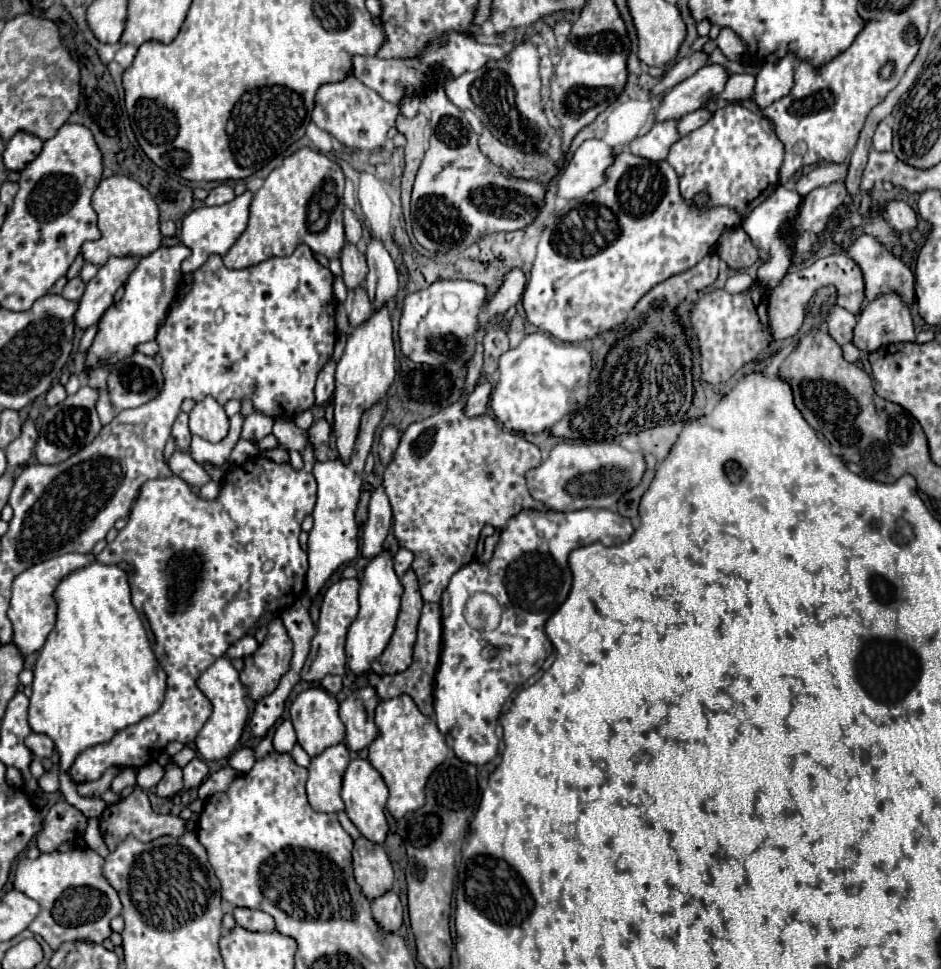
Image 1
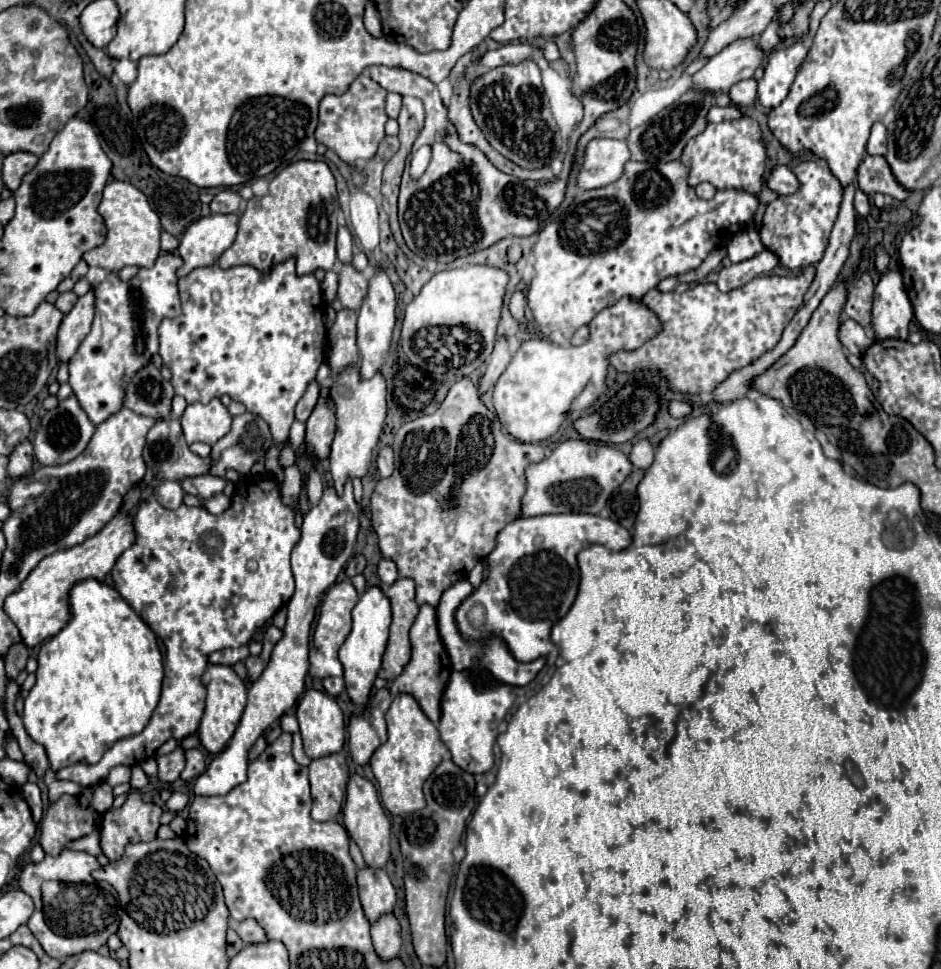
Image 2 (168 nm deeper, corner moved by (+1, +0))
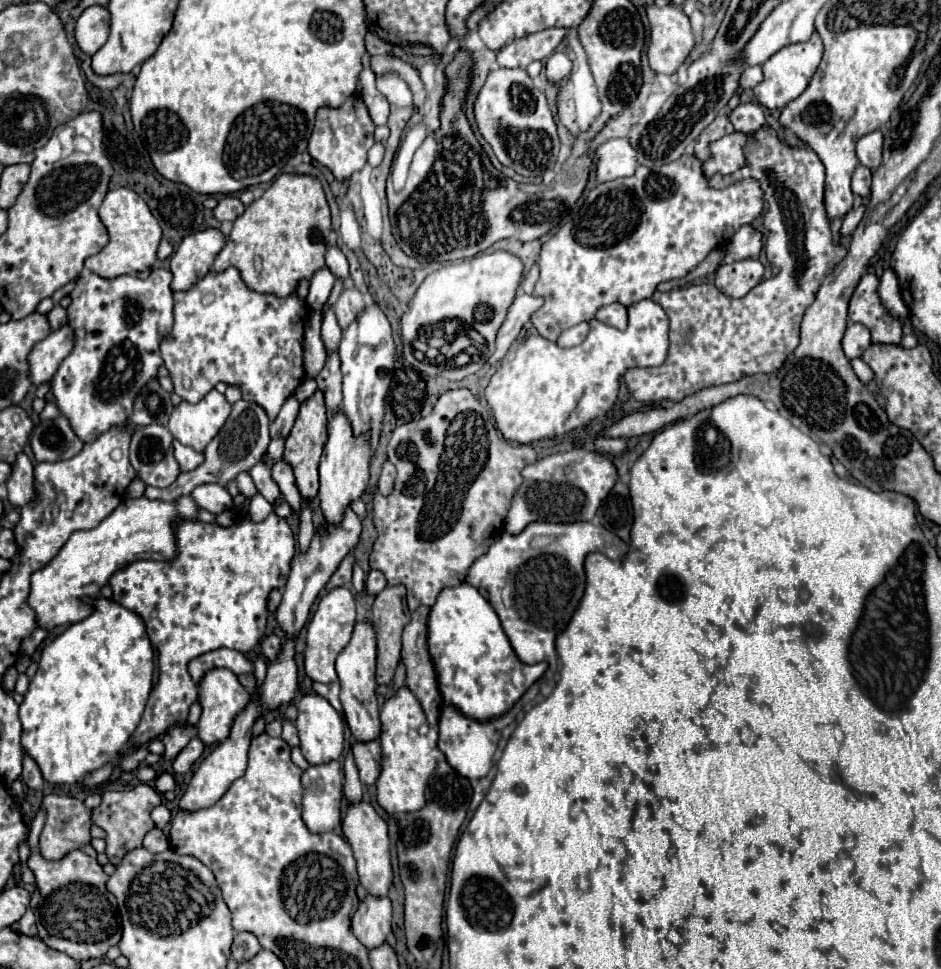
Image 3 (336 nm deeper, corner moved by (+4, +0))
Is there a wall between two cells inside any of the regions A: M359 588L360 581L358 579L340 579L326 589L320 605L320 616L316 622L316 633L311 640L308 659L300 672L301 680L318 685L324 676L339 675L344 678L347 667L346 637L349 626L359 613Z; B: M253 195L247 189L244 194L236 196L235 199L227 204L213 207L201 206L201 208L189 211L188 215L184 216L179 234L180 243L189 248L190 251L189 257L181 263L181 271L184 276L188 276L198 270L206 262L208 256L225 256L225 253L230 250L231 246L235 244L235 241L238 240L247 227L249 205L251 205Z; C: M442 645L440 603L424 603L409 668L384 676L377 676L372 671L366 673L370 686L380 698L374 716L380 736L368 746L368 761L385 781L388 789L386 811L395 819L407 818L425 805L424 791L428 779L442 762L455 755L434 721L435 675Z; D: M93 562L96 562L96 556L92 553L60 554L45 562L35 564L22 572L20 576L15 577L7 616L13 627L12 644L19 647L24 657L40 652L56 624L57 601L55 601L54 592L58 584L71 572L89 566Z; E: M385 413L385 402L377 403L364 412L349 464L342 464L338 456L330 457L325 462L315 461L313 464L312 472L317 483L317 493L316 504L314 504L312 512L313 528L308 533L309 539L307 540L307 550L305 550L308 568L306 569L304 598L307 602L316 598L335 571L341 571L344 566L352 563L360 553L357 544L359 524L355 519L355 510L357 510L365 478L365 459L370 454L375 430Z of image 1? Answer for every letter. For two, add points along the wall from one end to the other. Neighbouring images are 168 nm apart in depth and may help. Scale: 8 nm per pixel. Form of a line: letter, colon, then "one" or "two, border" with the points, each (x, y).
A: one
B: one
C: two, border (380, 701), (406, 693), (423, 714), (433, 719)
D: one
E: one

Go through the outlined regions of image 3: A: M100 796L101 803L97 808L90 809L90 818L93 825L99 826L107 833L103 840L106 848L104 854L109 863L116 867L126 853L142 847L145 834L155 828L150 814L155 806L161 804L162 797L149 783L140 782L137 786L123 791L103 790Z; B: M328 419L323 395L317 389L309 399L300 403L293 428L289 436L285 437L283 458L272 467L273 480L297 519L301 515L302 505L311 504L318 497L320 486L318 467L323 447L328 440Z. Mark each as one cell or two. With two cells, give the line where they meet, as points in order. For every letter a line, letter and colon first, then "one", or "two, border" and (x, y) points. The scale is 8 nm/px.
A: one
B: two, border (282, 458), (292, 470), (296, 488), (303, 503)

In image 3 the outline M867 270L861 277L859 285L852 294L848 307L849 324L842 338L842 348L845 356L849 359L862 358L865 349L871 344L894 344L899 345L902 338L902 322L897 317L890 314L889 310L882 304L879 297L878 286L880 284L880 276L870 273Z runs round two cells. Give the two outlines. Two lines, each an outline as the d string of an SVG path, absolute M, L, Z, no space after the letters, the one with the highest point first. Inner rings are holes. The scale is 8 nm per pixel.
M867 270L852 294L848 307L849 323L865 325L870 330L872 343L899 345L902 322L890 314L879 297L880 276Z
M849 323L842 338L842 348L849 359L862 358L865 349L872 343L870 330L863 324Z

